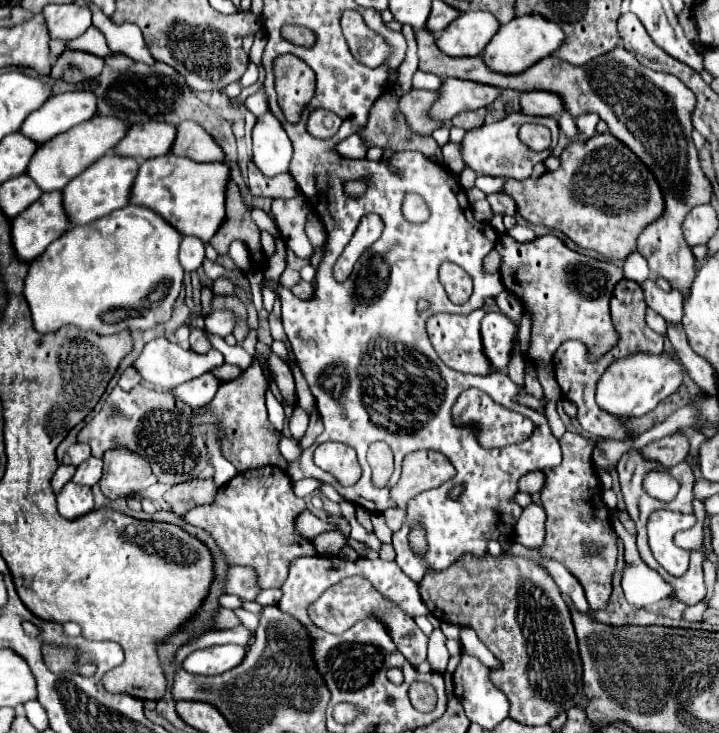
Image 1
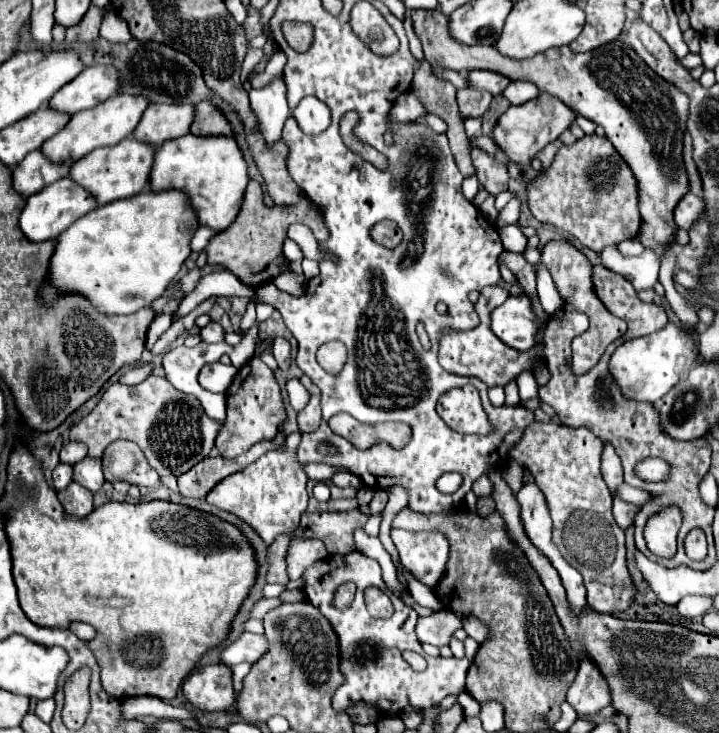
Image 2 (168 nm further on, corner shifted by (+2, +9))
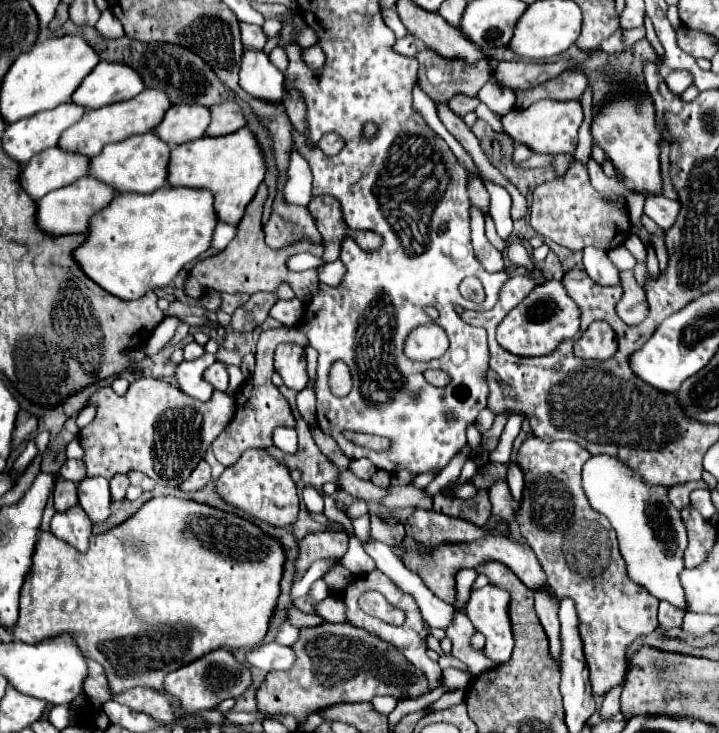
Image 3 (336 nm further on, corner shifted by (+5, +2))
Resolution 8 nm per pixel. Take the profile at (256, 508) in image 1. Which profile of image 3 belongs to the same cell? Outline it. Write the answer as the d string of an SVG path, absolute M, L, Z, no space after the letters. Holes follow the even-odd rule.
M265 448L247 450L237 460L237 464L225 468L219 480L215 480L215 492L229 506L257 520L265 520L277 528L291 526L299 516L299 496L297 496L295 482L291 480L291 470L287 462L273 458Z

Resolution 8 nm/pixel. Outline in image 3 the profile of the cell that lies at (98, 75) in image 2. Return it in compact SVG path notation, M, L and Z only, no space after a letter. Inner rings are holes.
M99 62L95 70L87 74L87 80L79 84L75 96L71 96L71 102L93 110L129 100L139 92L143 92L143 82L139 80L137 72L131 72L131 68L127 68L125 64Z

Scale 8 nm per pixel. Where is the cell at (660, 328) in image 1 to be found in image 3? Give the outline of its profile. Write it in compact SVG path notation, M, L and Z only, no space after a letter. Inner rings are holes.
M621 272L623 276L623 296L617 304L617 314L627 324L639 324L647 316L645 290L637 284L633 272Z

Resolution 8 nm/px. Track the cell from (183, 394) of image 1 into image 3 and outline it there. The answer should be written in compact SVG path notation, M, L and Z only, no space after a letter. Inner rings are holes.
M215 362L211 368L207 368L203 378L205 378L205 382L209 382L213 386L213 390L219 390L219 392L225 392L229 386L229 376L227 376L223 362Z

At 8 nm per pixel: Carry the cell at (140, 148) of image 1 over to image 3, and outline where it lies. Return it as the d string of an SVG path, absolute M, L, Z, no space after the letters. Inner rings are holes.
M195 104L171 106L165 112L159 126L155 128L155 136L159 136L171 146L177 146L177 144L201 138L209 122L211 118L207 108L199 108Z

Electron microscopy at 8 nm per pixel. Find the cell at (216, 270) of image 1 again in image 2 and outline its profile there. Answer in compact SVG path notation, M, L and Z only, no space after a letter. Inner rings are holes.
M222 269L222 271L216 271L216 273L210 273L210 275L202 277L202 279L198 281L196 289L194 289L192 293L188 293L188 295L180 301L180 305L178 305L178 309L174 311L172 319L176 321L176 319L188 315L192 309L196 309L202 301L206 301L206 299L210 299L210 297L222 297L222 295L226 295L226 297L228 297L228 295L252 297L252 293L254 293L254 289L242 285L242 283L238 281L238 277L234 277L230 271Z

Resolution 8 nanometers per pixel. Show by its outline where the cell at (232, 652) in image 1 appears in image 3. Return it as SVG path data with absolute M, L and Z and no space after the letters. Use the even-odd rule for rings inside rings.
M265 642L247 652L247 662L259 670L287 670L291 668L295 654L289 646L281 646L275 642Z

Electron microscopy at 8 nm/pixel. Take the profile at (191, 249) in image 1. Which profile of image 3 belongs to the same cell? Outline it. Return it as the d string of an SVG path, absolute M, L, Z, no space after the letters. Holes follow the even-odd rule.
M217 224L215 232L213 232L213 240L211 240L211 248L215 250L223 250L235 236L235 226L229 224Z

